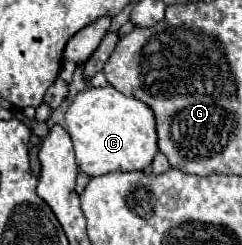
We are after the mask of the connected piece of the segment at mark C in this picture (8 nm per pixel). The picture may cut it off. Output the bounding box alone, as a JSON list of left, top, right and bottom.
[66,86,158,176]

